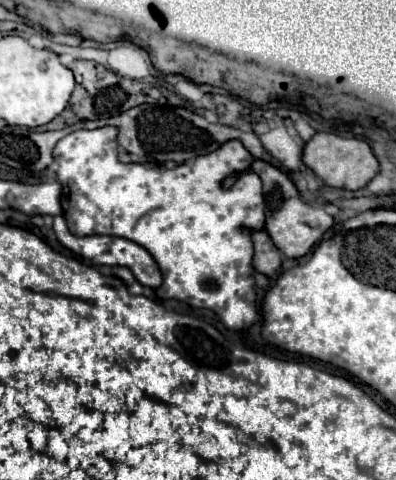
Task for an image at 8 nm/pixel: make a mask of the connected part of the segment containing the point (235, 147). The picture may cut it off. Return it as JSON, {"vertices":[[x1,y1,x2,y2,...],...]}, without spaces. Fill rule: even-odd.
{"vertices":[[102,127,94,131,74,131,58,141,54,159,58,161,56,175,62,183,62,209,68,229,78,237,110,233,142,245,158,261,158,267,162,271,164,281,156,289,156,295,160,299,174,297,192,307,212,309,228,329,248,329,258,319,258,311,252,279,254,245,250,233,244,233,242,229,254,231,265,228,266,203,258,175,240,175,234,187,228,191,222,189,222,179,230,173,246,171,254,157,246,153,240,141,228,141,226,145,222,145,222,149,208,153,206,157,186,161,176,169,154,163,120,163,116,135,118,131,114,127]]}

